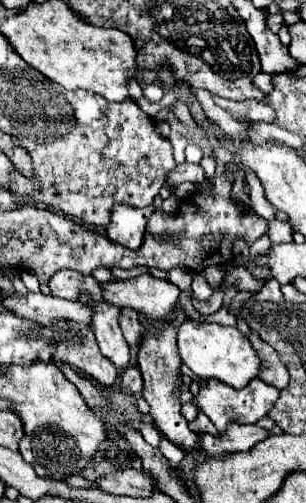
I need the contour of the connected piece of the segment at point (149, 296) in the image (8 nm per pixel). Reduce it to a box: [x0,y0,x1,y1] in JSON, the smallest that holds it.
[103,274,179,322]

